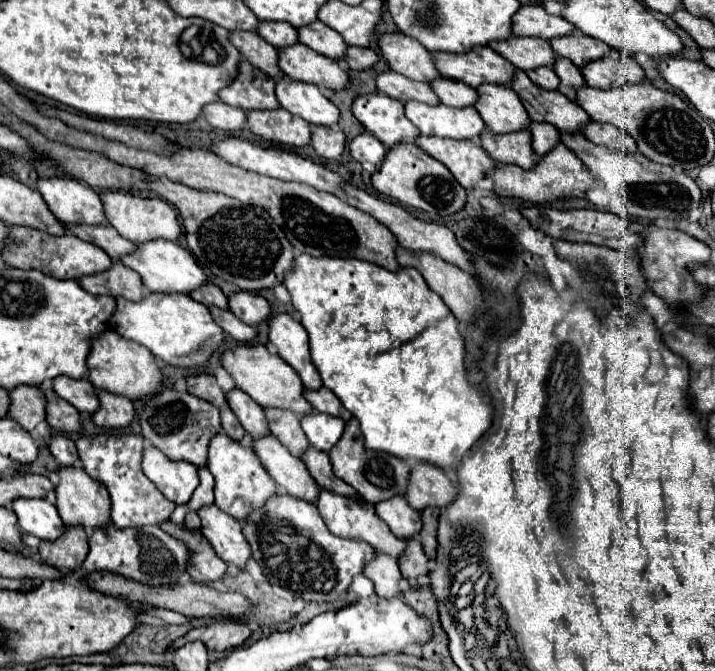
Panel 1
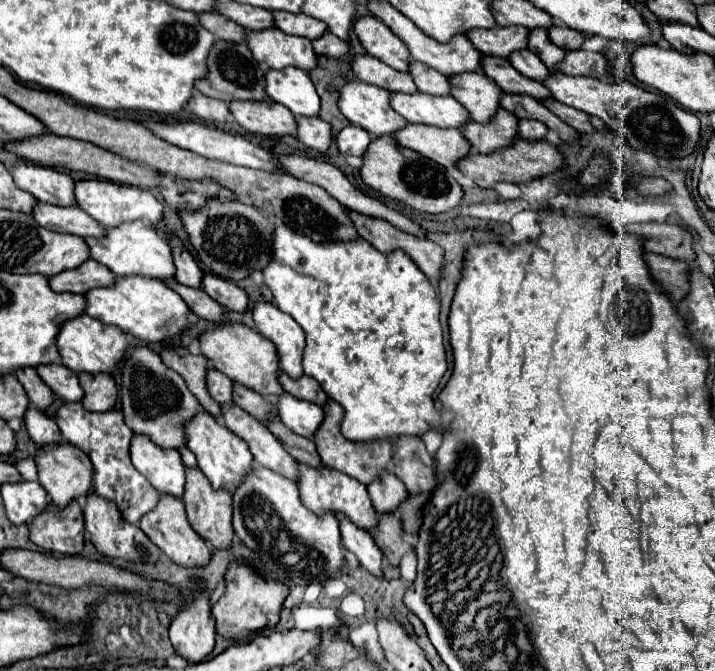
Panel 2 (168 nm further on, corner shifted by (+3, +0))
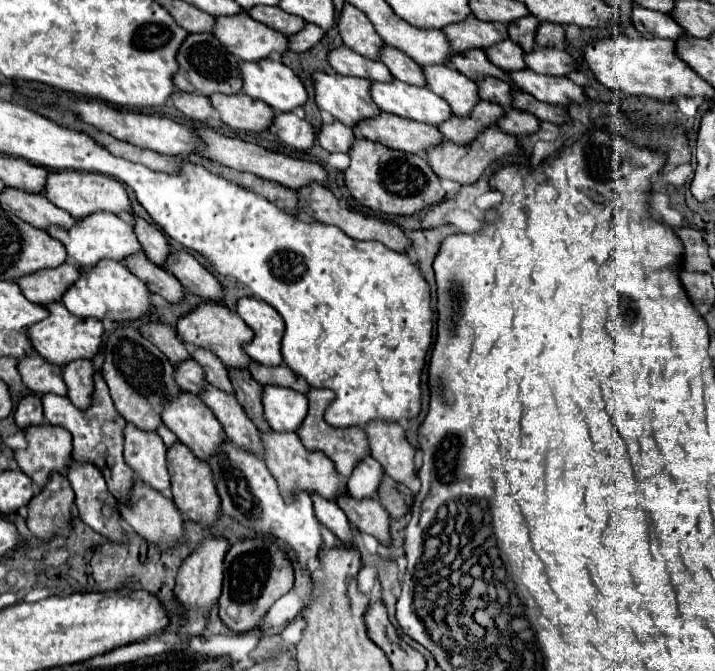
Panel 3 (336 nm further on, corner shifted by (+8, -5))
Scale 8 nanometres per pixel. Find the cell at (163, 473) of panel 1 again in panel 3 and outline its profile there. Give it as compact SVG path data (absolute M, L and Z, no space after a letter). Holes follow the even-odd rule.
M130 422L124 428L124 436L126 464L154 490L166 490L170 486L170 474L166 468L166 446L162 438L156 432L140 430Z

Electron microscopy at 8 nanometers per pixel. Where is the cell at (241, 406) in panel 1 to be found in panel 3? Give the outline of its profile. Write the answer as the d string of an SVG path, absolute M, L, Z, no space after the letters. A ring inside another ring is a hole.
M192 358L182 360L176 364L176 382L182 390L188 390L192 394L198 394L202 390L202 386L206 384L206 376L202 372L202 366L198 362L194 362Z

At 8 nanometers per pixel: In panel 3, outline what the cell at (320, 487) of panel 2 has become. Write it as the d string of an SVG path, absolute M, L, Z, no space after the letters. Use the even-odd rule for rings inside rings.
M260 432L262 438L262 446L264 446L264 462L270 470L270 474L276 478L282 496L286 498L286 502L292 500L292 494L298 490L304 492L318 492L320 496L328 498L328 500L336 500L340 494L346 492L346 482L342 478L338 478L338 474L334 472L334 464L316 450L306 450L304 444L298 440L296 432Z

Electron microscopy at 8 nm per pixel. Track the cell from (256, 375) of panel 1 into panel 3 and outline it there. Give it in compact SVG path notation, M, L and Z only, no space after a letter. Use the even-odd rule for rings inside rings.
M200 302L192 312L178 318L176 332L186 344L202 346L202 348L214 352L226 368L246 368L250 364L250 358L246 354L242 354L242 344L246 340L254 338L248 324L236 312L232 312L230 308L226 308L218 302Z

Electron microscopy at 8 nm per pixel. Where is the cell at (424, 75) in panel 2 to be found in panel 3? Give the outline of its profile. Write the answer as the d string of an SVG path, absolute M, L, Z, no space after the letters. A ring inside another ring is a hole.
M382 46L380 52L380 62L392 72L394 78L406 82L406 84L414 84L414 86L424 86L426 80L422 76L422 68L410 58L406 56L402 50L392 48L392 46Z

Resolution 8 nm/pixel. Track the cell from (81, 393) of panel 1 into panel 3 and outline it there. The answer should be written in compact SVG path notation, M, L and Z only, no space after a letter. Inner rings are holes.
M38 354L24 356L18 362L18 372L26 388L30 388L32 392L40 392L40 394L54 392L54 394L66 396L66 384L62 380L60 366L50 364L48 360L42 360L42 356Z

